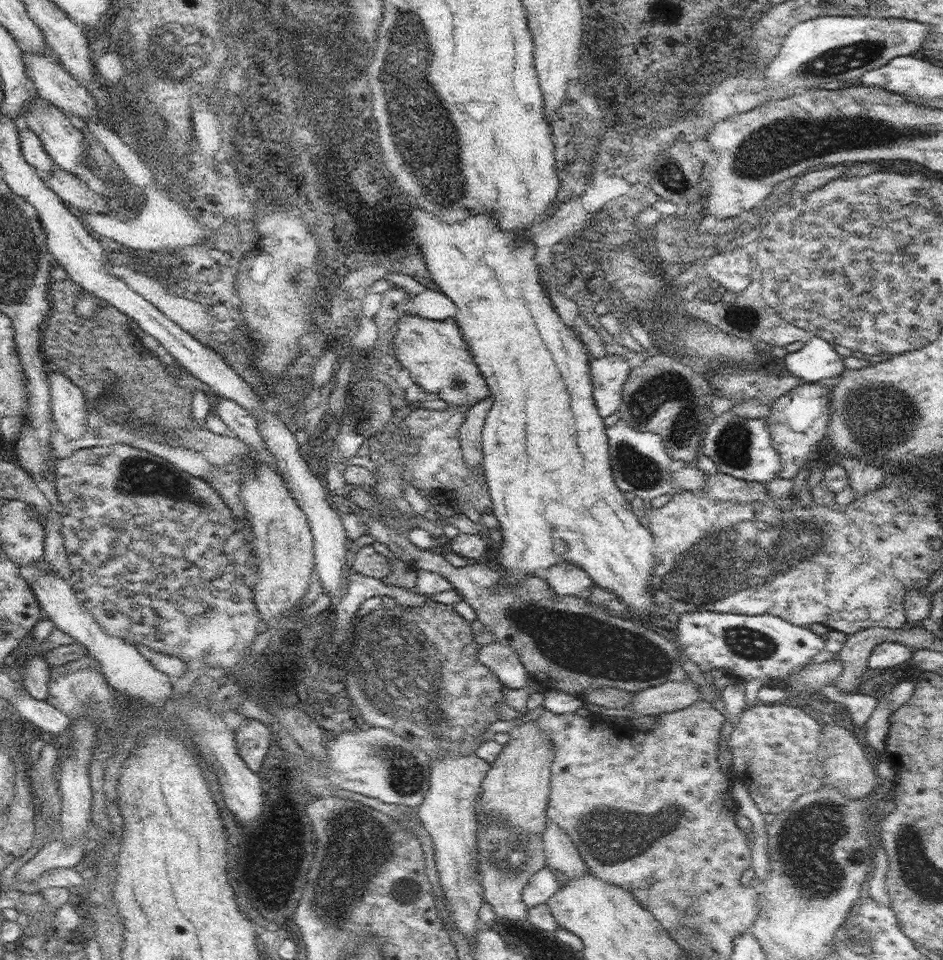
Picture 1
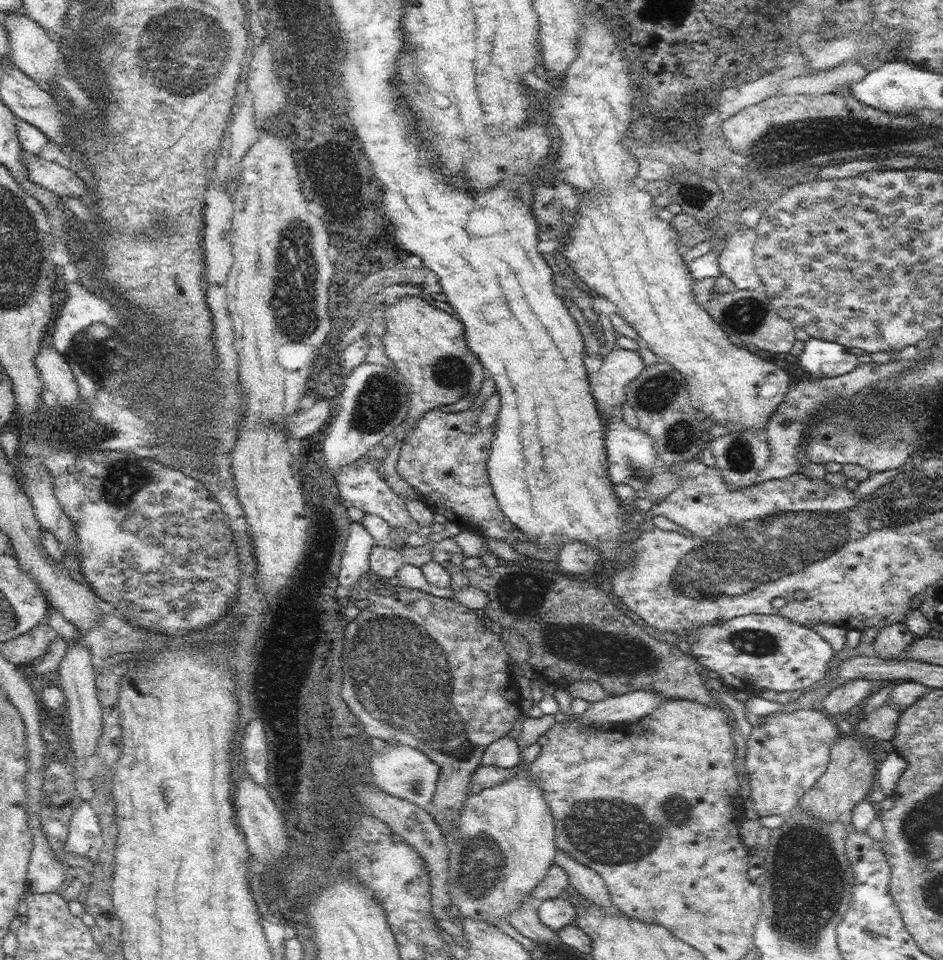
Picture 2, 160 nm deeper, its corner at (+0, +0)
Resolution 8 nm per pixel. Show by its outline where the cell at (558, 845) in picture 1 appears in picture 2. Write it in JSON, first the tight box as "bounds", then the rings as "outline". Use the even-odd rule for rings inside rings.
{"bounds":[554,848,623,916],"outline":[[[557,848],[554,864],[561,866],[568,873],[569,884],[587,900],[597,902],[597,905],[605,910],[605,914],[611,914],[611,916],[623,914],[612,902],[606,883],[598,872],[580,864],[561,848]]]}

